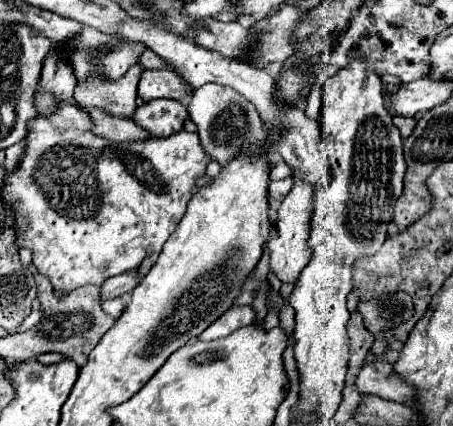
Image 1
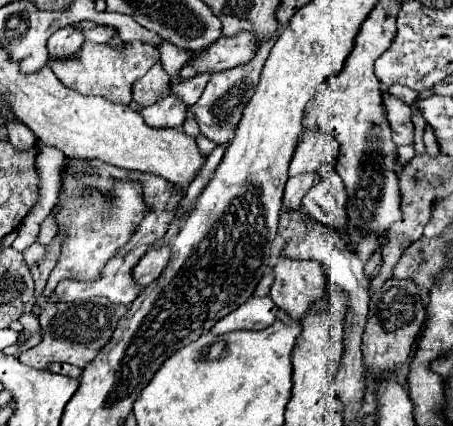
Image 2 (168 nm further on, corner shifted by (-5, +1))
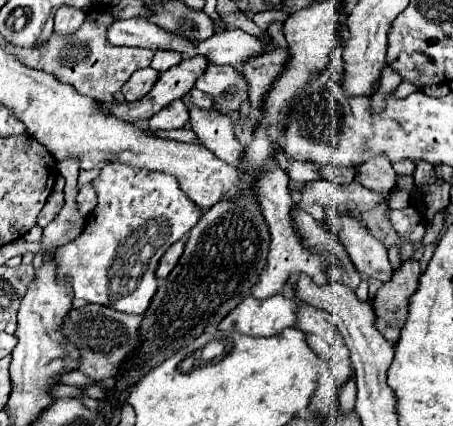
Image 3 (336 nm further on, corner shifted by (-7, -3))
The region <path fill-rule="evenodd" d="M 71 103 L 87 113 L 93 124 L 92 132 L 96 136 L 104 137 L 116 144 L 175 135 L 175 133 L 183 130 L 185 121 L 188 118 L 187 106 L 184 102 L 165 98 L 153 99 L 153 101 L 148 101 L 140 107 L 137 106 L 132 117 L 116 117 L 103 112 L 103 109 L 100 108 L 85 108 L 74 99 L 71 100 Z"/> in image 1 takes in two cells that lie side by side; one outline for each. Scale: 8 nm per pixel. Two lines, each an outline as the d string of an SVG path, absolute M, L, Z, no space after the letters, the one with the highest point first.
M158 98L137 106L132 118L152 138L164 138L183 130L188 111L184 102Z
M74 99L71 103L87 113L93 124L92 132L96 136L104 137L116 144L145 141L152 138L151 134L145 131L145 128L138 126L132 117L116 117L103 112L100 108L85 108Z

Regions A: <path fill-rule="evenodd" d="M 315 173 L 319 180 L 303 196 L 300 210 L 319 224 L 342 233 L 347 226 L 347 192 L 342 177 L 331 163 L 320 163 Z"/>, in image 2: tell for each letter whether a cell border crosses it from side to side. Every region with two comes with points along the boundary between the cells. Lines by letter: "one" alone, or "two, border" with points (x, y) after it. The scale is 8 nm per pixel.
A: one

